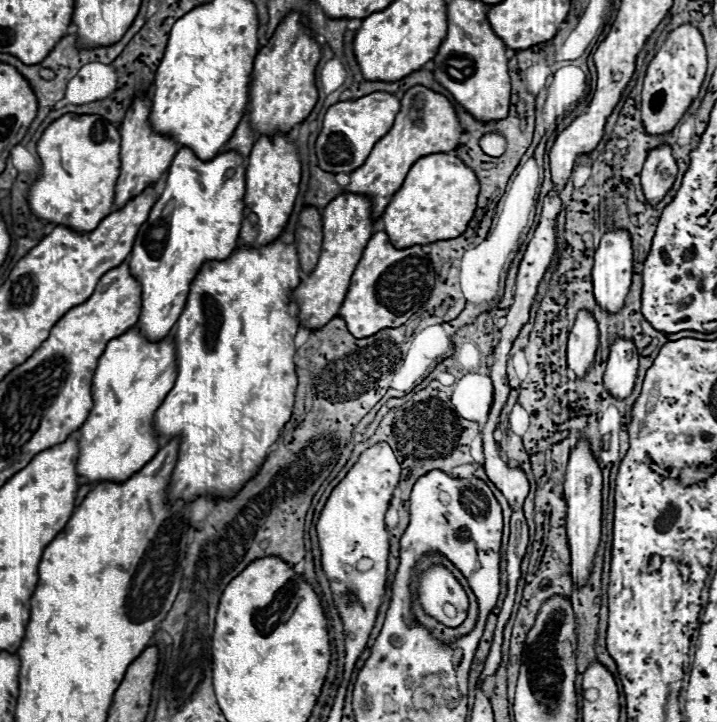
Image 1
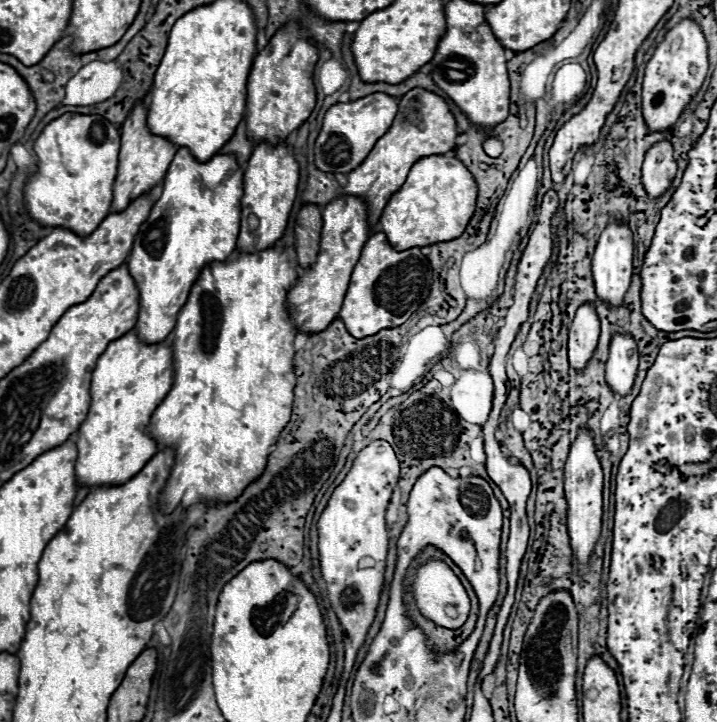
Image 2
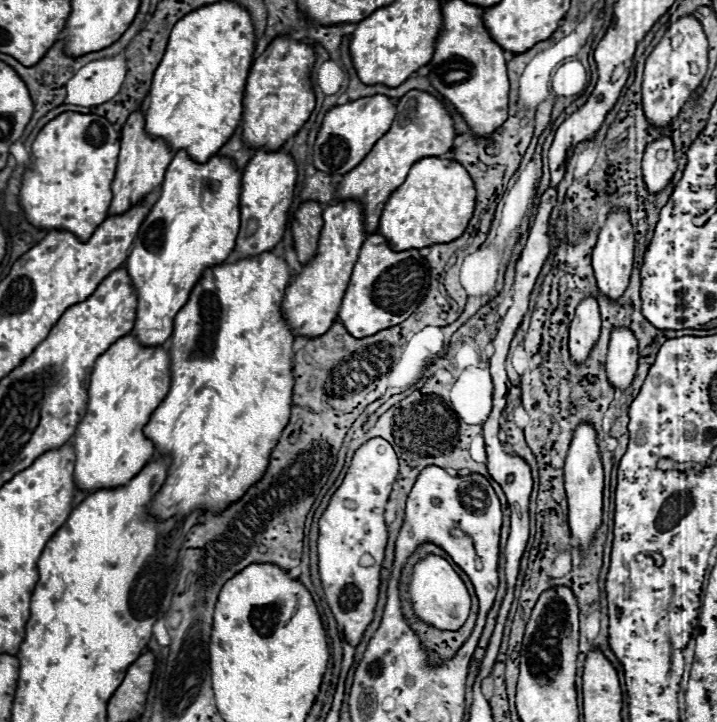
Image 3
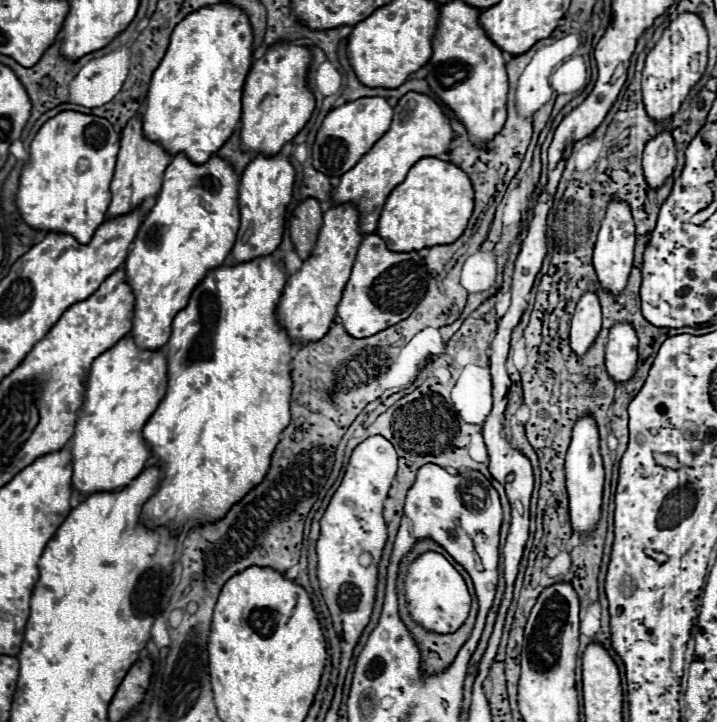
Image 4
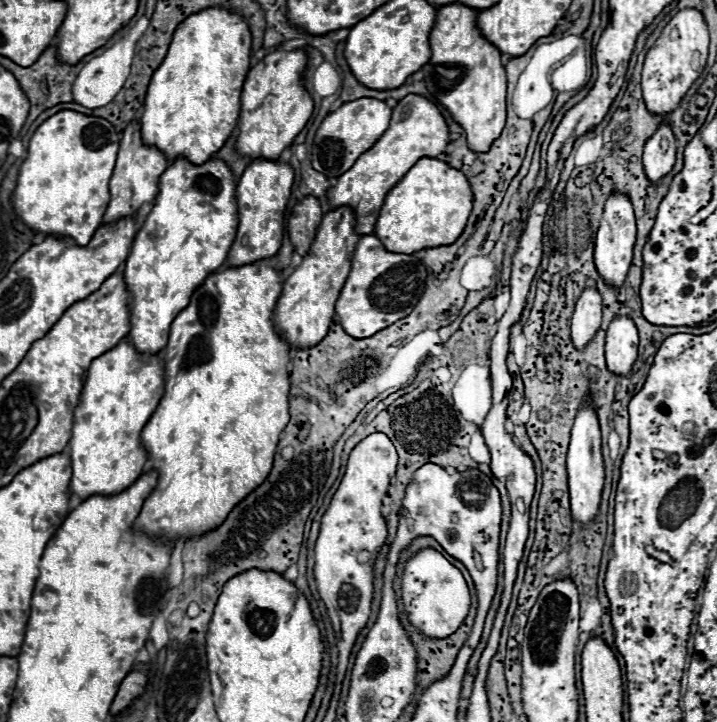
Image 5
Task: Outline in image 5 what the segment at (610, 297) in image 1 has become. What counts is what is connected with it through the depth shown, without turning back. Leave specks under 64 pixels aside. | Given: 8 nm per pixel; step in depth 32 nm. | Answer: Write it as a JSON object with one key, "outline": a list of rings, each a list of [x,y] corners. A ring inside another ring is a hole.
{"outline":[[[614,192],[604,206],[604,216],[600,220],[600,228],[596,234],[596,248],[594,248],[594,264],[600,274],[600,278],[612,286],[622,288],[622,282],[626,280],[626,274],[632,266],[632,248],[636,240],[636,222],[634,222],[634,210],[630,200],[624,194]]]}

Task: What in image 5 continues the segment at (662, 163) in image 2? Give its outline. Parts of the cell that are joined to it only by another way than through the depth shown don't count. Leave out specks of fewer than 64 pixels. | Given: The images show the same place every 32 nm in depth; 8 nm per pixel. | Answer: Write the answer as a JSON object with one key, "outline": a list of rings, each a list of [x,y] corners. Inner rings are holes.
{"outline":[[[660,124],[656,134],[644,146],[644,172],[652,184],[670,174],[676,162],[676,138],[668,124]]]}

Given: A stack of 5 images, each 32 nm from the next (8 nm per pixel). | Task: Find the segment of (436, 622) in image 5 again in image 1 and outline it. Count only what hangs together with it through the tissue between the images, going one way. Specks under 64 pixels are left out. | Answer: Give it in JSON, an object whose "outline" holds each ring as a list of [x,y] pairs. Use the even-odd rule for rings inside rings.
{"outline":[[[432,566],[420,574],[418,598],[422,608],[446,626],[460,626],[466,618],[468,598],[456,578],[442,566]],[[446,604],[454,606],[454,616],[446,616]]]}

